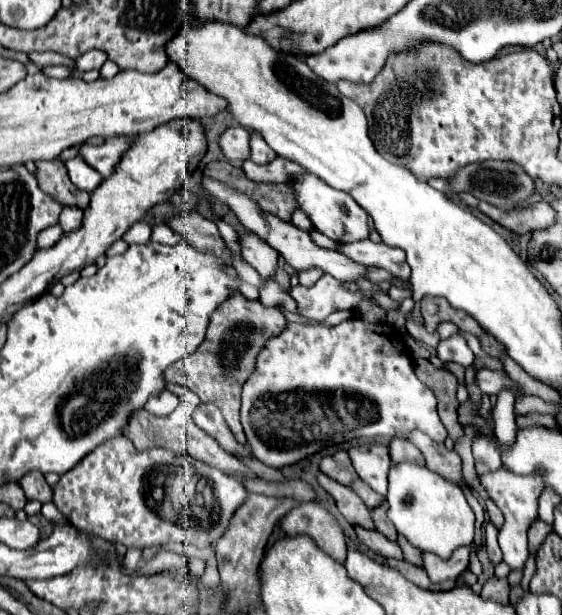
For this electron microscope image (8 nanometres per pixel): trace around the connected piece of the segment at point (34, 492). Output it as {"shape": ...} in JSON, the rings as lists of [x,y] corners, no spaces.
{"shape":[[[28,472],[24,478],[18,482],[26,494],[28,500],[38,500],[38,502],[50,502],[52,500],[52,488],[48,486],[44,474],[40,472]]]}

